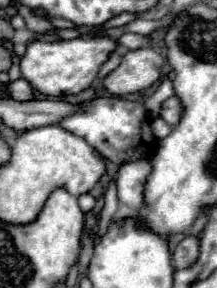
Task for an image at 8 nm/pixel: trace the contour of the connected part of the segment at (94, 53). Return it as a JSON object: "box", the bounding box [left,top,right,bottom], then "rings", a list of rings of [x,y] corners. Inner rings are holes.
{"box":[20,36,118,96],"rings":[[[102,36],[102,38],[74,38],[74,40],[34,40],[28,44],[26,54],[20,60],[22,76],[32,84],[34,90],[50,96],[70,96],[80,94],[90,88],[94,78],[98,76],[100,66],[110,58],[110,54],[118,48],[118,40]]]}

